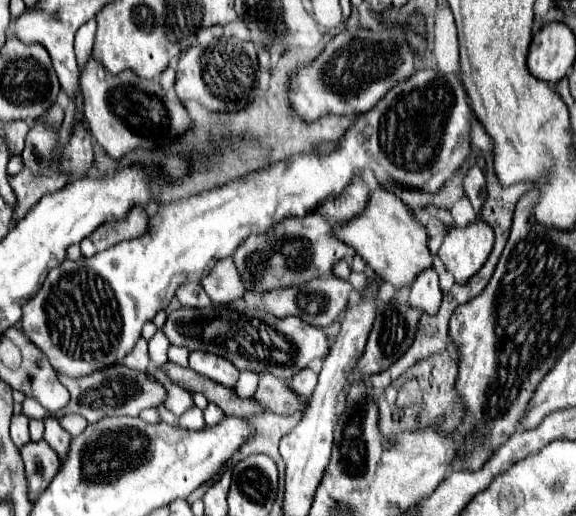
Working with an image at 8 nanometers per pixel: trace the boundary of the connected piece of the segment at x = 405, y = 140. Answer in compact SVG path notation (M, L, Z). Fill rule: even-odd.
M419 70L409 80L389 90L373 110L357 120L339 142L337 152L329 156L317 156L311 152L299 154L293 162L277 162L267 170L253 172L247 178L229 182L221 188L159 206L157 214L151 216L151 228L143 238L119 242L91 258L61 262L49 272L41 290L23 304L21 330L39 350L43 350L43 354L47 354L51 366L67 376L87 376L95 370L113 366L133 350L135 342L141 338L143 324L153 320L153 316L171 302L179 284L187 280L199 282L209 274L217 260L231 256L247 234L261 234L283 218L313 212L327 196L339 194L355 174L371 170L379 182L393 180L407 188L437 192L461 168L469 154L471 120L475 120L475 116L471 116L471 106L457 74L443 76L441 72Z

